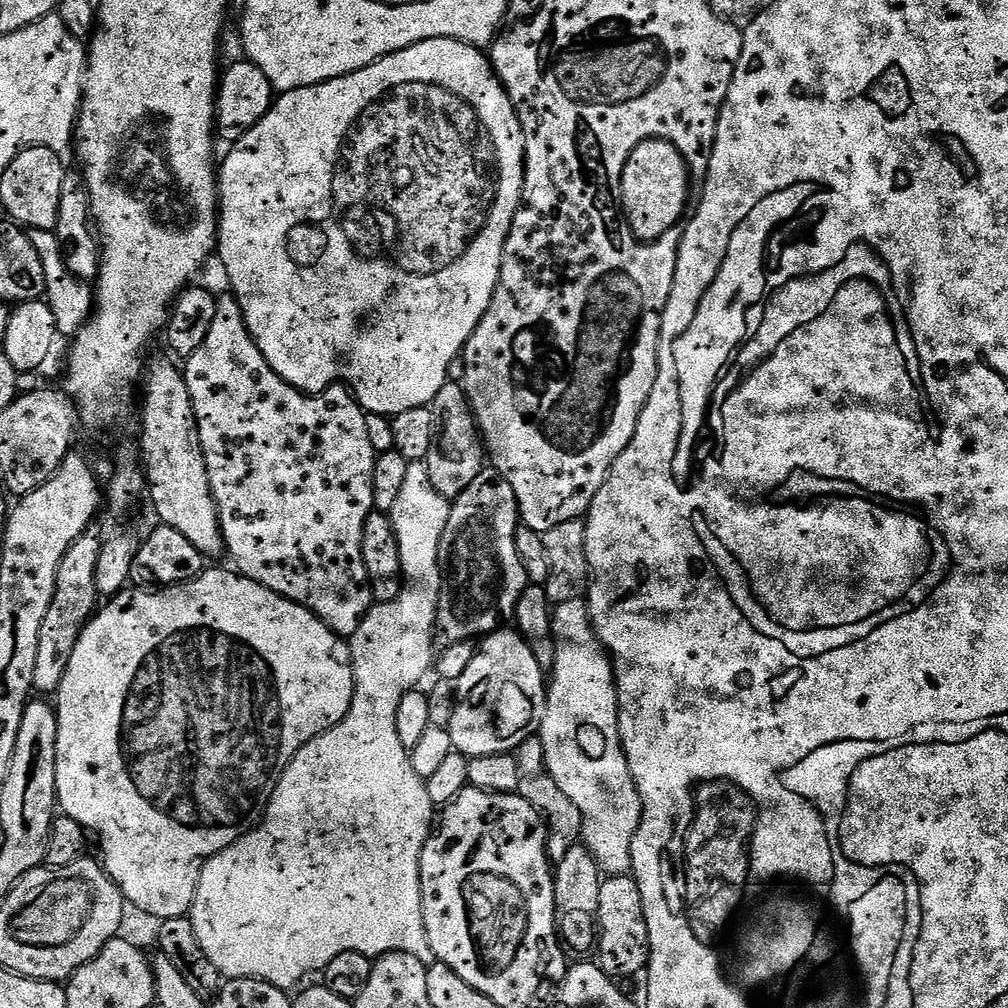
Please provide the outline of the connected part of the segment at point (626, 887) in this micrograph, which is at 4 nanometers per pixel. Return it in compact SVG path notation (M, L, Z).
M631 875L608 876L598 894L598 963L613 978L636 976L648 966L648 931L642 906L642 894Z

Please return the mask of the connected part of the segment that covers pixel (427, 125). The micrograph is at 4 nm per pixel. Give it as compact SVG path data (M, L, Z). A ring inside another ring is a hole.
M430 38L429 40L423 40L414 46L392 52L388 56L383 56L380 60L374 61L370 66L366 66L357 72L346 74L342 78L334 78L333 80L327 80L314 86L295 88L289 92L279 93L273 99L272 108L264 115L262 122L258 122L258 126L251 128L237 144L231 145L227 151L228 157L225 158L224 165L219 165L218 168L218 260L220 256L220 264L224 267L225 274L228 275L229 286L232 287L229 288L231 295L235 296L237 302L242 306L244 321L254 338L254 342L258 346L258 350L262 350L262 358L266 358L268 365L287 384L294 386L300 392L323 394L333 386L339 384L347 386L365 413L373 412L379 416L391 418L402 414L402 410L429 407L435 401L438 390L442 390L442 386L449 383L447 371L450 362L454 358L462 355L466 342L474 334L478 322L482 322L482 318L490 306L492 295L500 281L500 267L502 266L502 254L506 246L506 238L510 234L510 226L514 222L516 212L520 208L520 202L524 194L524 135L522 134L522 126L518 122L518 114L510 102L508 92L505 90L503 84L500 83L500 80L496 76L496 71L492 68L491 59L481 49L475 48L474 45L467 44L461 40L455 40L454 38ZM435 79L436 92L440 90L440 84L442 84L442 92L438 92L438 96L436 96L438 100L434 100L434 102L444 102L444 104L440 104L440 106L420 104L420 102L426 102L426 100L422 100L422 96L426 94L426 90L434 90ZM460 102L472 102L472 104L476 104L476 110L480 110L480 116L482 116L482 118L478 116L478 120L484 120L482 124L484 124L484 130L486 130L486 142L484 142L484 146L496 146L496 148L500 148L500 162L458 162L458 146L454 146L454 142L464 144L464 140L466 140L464 134L466 132L468 134L474 132L472 130L474 128L472 116L468 112L464 112L464 108L460 106Z

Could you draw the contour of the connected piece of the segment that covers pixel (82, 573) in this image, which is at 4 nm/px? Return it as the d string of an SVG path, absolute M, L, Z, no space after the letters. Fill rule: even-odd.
M85 534L76 539L58 566L54 598L50 610L46 610L46 622L42 624L42 634L38 638L38 659L34 661L32 686L37 693L52 694L59 689L66 666L70 666L70 657L74 655L74 646L78 646L82 630L97 611L96 571L102 540L92 535Z

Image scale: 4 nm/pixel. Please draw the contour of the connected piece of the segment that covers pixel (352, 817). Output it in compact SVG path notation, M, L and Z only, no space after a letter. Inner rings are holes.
M409 463L406 478L402 482L402 490L390 513L392 525L398 538L398 550L402 554L404 588L398 594L398 598L394 598L390 602L385 604L373 603L372 608L365 614L363 622L358 626L358 630L350 637L352 673L356 683L352 708L346 714L346 718L342 718L342 722L338 722L338 726L326 730L318 738L314 738L309 744L302 746L302 750L298 750L296 757L289 762L284 773L280 775L274 794L268 799L268 806L264 809L259 823L251 830L245 831L244 835L239 840L235 840L226 850L210 857L204 863L204 869L200 871L190 919L194 926L194 934L198 934L198 942L202 945L202 950L206 950L206 958L210 958L210 962L214 962L221 977L230 980L258 978L279 988L292 990L297 987L295 984L299 980L306 979L311 972L323 973L324 967L330 962L334 962L334 958L338 958L338 954L346 954L347 952L357 952L373 958L384 956L387 952L406 952L414 954L423 964L431 966L437 963L434 950L430 950L430 938L426 938L426 922L422 914L424 899L420 889L420 859L428 837L432 835L434 805L428 793L427 783L421 776L414 774L410 749L402 746L401 740L398 739L398 706L402 703L405 694L413 691L419 685L416 683L427 672L430 672L434 664L432 636L434 640L437 635L436 611L440 609L441 585L438 550L440 549L440 539L446 530L446 522L450 518L451 509L452 505L449 500L442 494L438 494L438 490L434 490L434 486L430 484L427 463Z

